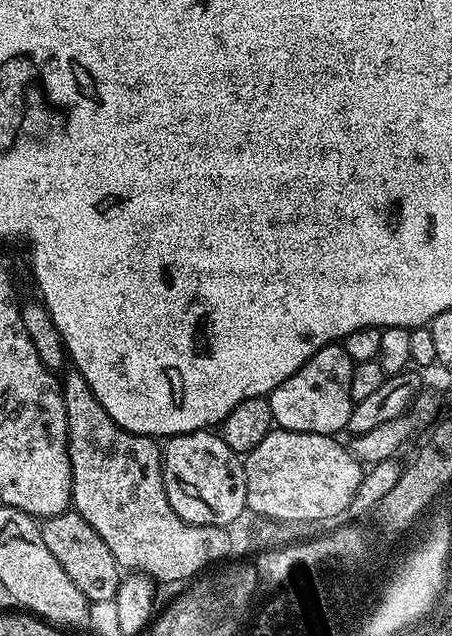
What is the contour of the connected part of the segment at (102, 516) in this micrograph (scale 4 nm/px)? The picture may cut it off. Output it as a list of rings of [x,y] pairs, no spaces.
[[[67,369],[61,384],[70,441],[72,506],[100,532],[119,567],[148,574],[159,583],[182,582],[220,561],[230,550],[227,531],[221,526],[186,523],[169,504],[162,473],[163,447],[151,435],[120,428],[78,370]]]

